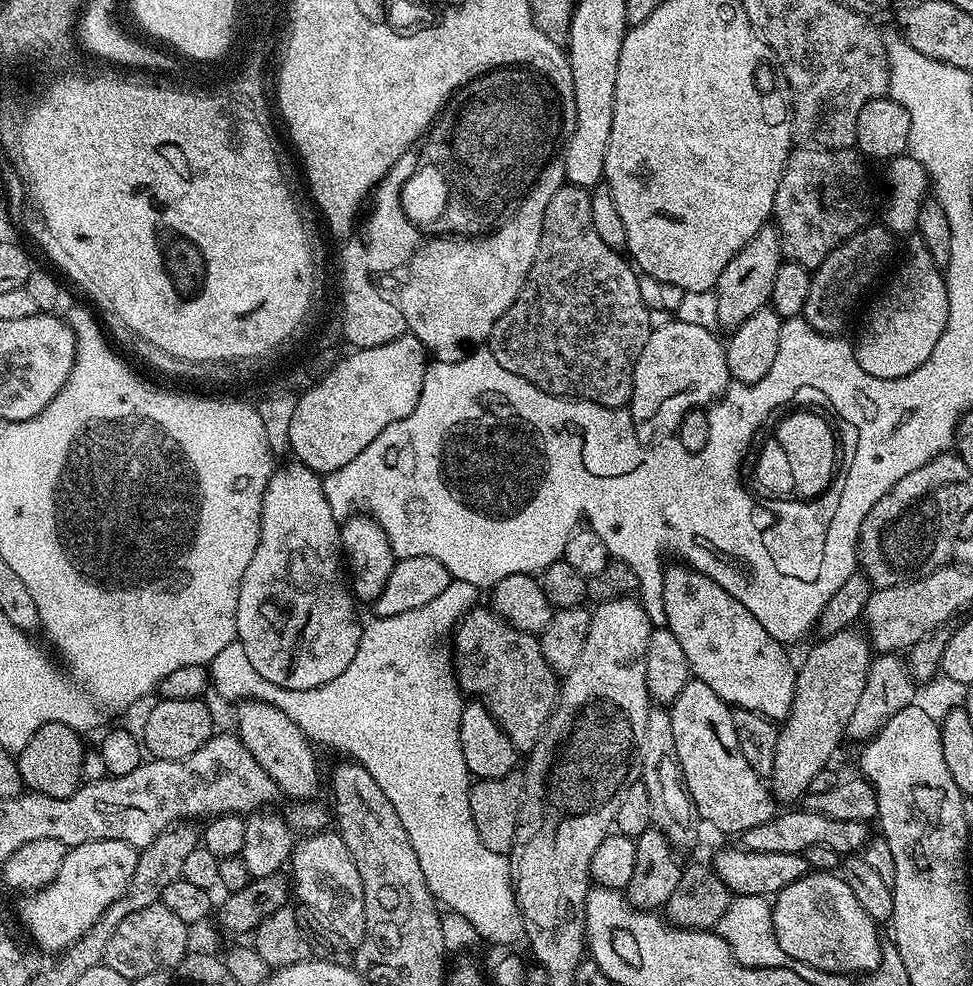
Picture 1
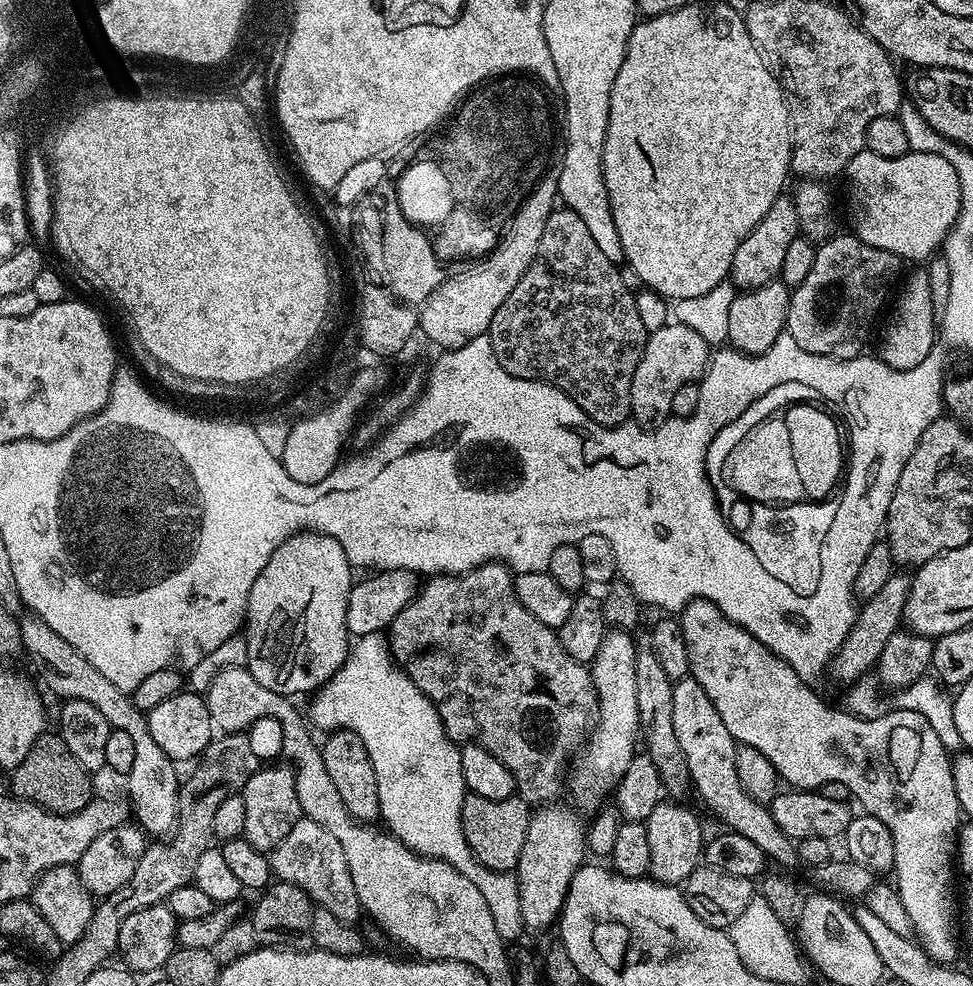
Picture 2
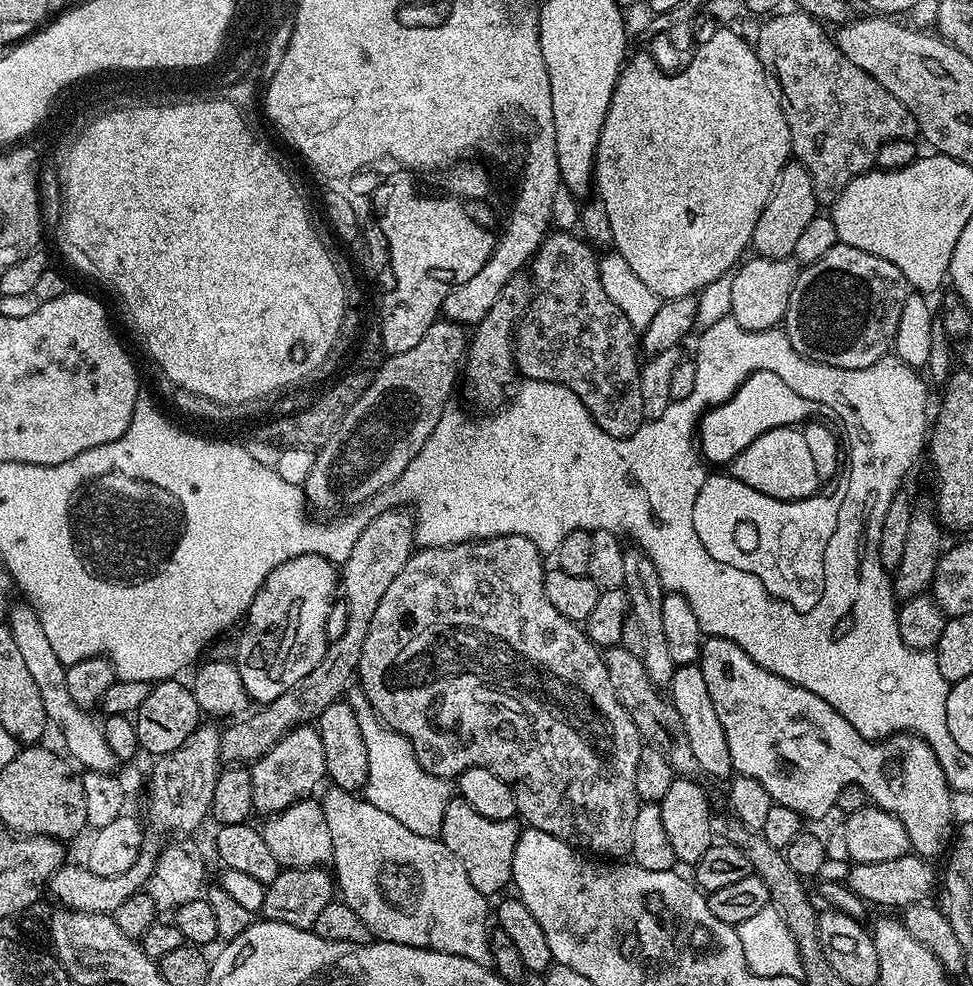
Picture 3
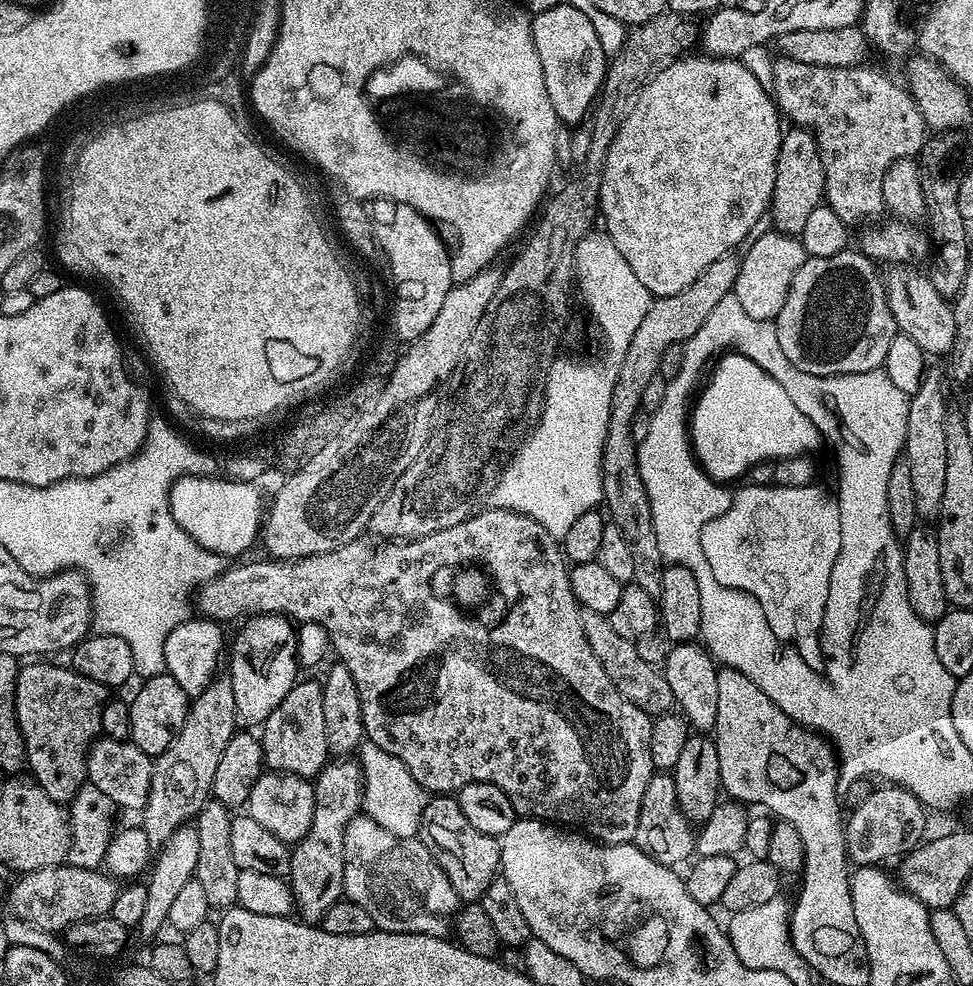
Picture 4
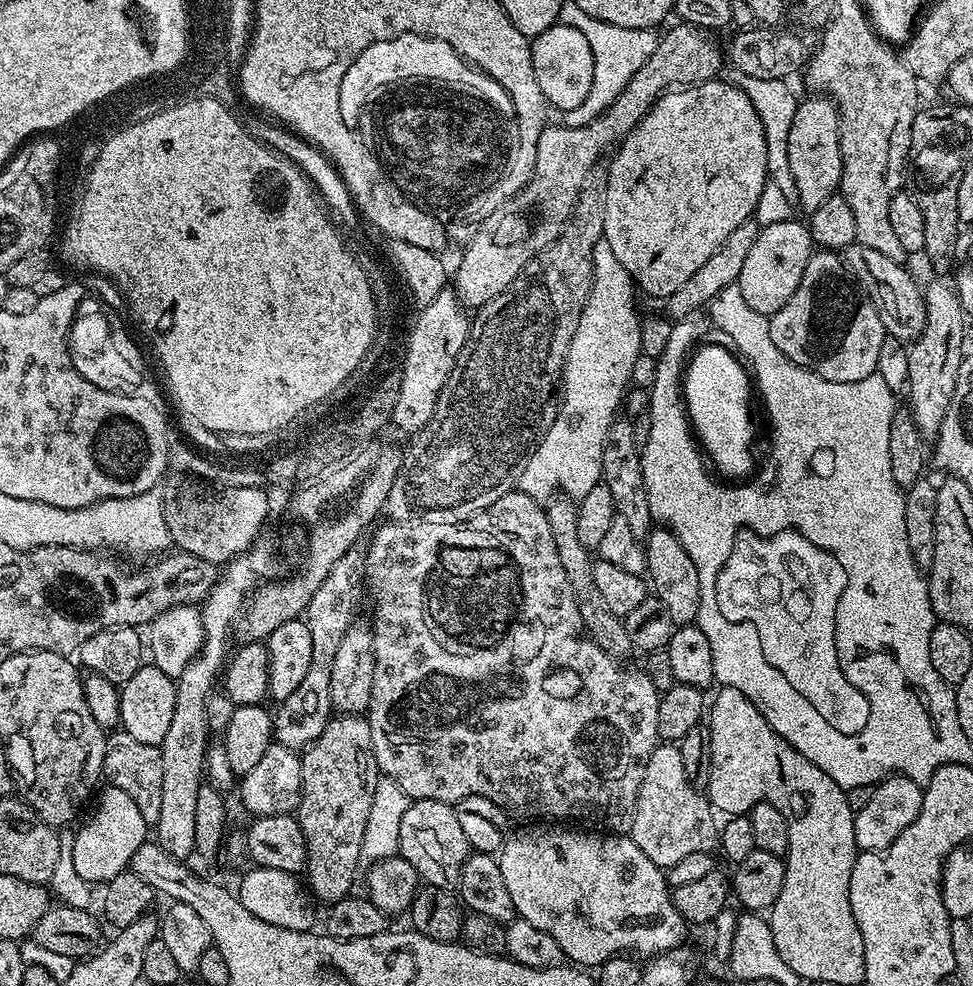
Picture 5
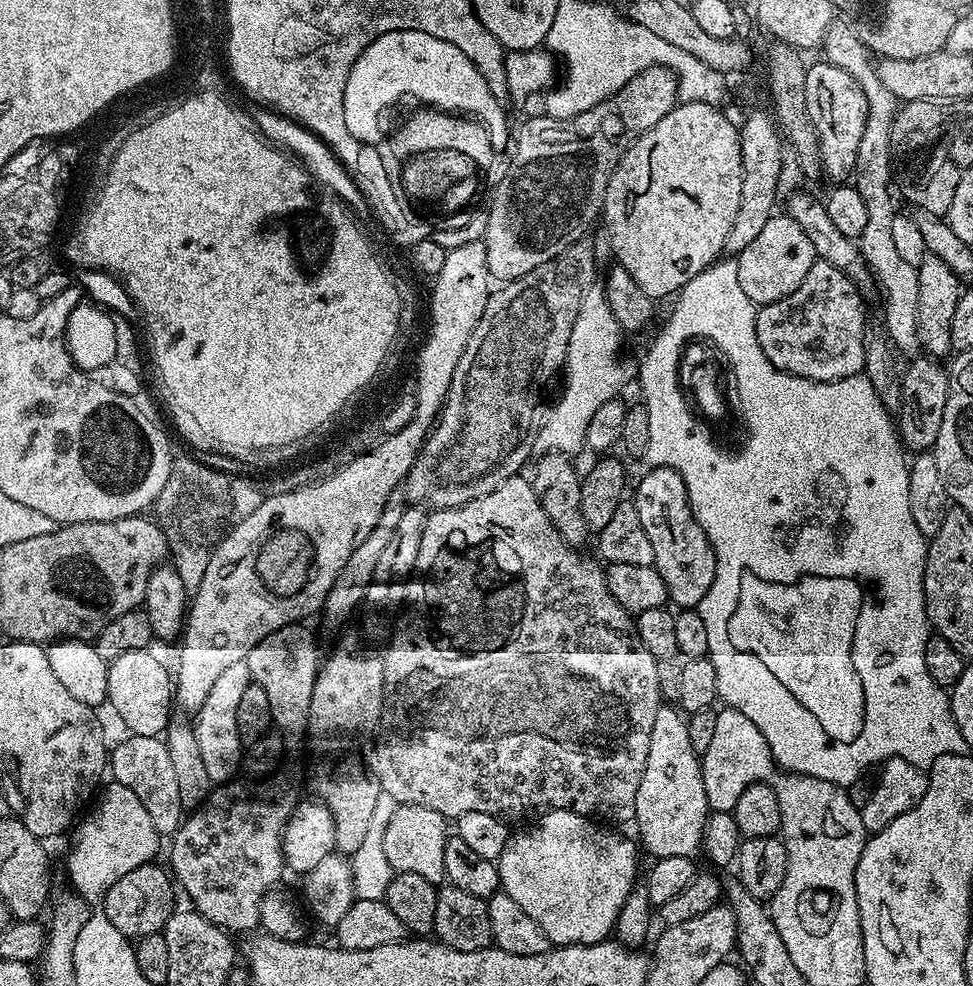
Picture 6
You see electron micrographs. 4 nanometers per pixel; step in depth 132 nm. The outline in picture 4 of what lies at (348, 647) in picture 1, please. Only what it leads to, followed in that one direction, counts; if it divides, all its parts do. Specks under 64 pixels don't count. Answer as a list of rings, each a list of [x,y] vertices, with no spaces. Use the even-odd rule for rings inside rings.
[[[256,614],[239,625],[240,633],[231,637],[232,661],[227,671],[234,686],[234,710],[237,725],[252,730],[263,725],[272,711],[286,698],[286,694],[297,683],[296,628],[287,616],[279,614]]]

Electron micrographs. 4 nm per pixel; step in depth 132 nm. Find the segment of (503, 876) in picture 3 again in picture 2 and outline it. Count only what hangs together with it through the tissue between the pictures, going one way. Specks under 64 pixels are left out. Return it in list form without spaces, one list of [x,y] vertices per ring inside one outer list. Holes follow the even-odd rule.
[[[468,792],[462,802],[460,817],[462,834],[466,834],[466,842],[476,861],[495,872],[512,872],[520,860],[522,846],[526,842],[530,805],[518,794],[505,800],[495,800]]]

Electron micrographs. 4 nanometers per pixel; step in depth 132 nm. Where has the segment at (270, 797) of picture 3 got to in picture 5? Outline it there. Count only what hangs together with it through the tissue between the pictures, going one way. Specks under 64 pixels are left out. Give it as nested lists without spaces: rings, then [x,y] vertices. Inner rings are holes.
[[[357,546],[346,550],[338,562],[334,562],[334,570],[326,574],[322,586],[314,590],[314,598],[310,598],[306,619],[310,626],[310,639],[312,654],[310,654],[310,667],[306,670],[298,690],[290,694],[290,698],[279,701],[274,712],[274,740],[275,743],[303,750],[312,744],[322,734],[327,726],[334,709],[330,702],[330,666],[334,666],[334,653],[342,638],[346,638],[346,630],[353,624],[352,611],[360,600],[360,588],[365,587],[363,547]]]

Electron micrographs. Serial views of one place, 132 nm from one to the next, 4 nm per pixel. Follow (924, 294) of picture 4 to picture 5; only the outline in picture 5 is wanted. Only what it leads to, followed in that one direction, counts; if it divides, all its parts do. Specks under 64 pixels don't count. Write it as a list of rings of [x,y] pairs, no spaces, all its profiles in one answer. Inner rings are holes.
[[[858,243],[843,249],[842,259],[852,279],[872,301],[874,310],[878,310],[878,318],[882,318],[885,333],[893,340],[917,340],[926,326],[926,306],[921,285],[916,285],[916,280],[907,272],[907,267],[894,262],[894,258],[886,258],[886,254],[878,250],[870,250],[870,246]]]

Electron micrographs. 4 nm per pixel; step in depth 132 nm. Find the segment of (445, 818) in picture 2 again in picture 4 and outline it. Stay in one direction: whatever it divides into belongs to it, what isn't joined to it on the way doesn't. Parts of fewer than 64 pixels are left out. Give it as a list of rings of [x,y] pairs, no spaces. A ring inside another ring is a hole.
[[[371,742],[361,743],[358,749],[358,763],[364,775],[363,815],[368,816],[382,830],[390,830],[400,840],[413,839],[419,833],[422,810],[430,799],[429,793],[416,781],[414,774],[402,766],[394,754],[386,754],[382,746]]]

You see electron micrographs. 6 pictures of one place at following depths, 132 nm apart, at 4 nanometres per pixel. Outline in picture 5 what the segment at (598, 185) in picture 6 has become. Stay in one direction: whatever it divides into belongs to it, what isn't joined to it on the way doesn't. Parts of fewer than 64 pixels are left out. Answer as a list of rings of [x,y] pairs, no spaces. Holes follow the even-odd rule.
[[[676,22],[665,36],[661,35],[654,46],[654,54],[646,58],[642,66],[626,82],[626,86],[614,98],[606,111],[598,118],[594,118],[586,126],[568,128],[564,123],[545,128],[543,134],[538,138],[538,150],[536,151],[536,165],[532,176],[525,182],[523,188],[516,192],[511,198],[511,204],[507,209],[499,207],[486,218],[481,219],[475,226],[476,233],[472,236],[472,242],[465,246],[464,257],[456,268],[456,285],[454,291],[465,309],[475,310],[481,308],[490,298],[498,298],[514,278],[518,278],[520,271],[542,250],[546,250],[562,234],[562,230],[568,225],[572,218],[572,211],[578,202],[578,194],[582,190],[582,182],[586,182],[586,174],[596,164],[601,163],[604,151],[615,149],[624,137],[642,122],[642,118],[648,113],[648,109],[669,90],[679,89],[681,86],[695,86],[705,84],[707,80],[715,80],[721,75],[720,67],[725,67],[726,56],[716,45],[715,35],[709,34],[705,29],[695,28],[693,24]]]

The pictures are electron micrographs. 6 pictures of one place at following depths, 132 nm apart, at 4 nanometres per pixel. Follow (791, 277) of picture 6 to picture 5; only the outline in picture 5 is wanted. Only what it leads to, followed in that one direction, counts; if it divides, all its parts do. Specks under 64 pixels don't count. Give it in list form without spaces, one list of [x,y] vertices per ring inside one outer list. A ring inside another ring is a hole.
[[[793,218],[761,227],[758,238],[754,238],[754,246],[746,253],[738,281],[746,306],[769,318],[782,310],[782,306],[790,302],[794,290],[798,290],[798,282],[802,282],[802,274],[806,274],[806,262],[810,262],[813,251],[812,235],[803,219]]]

